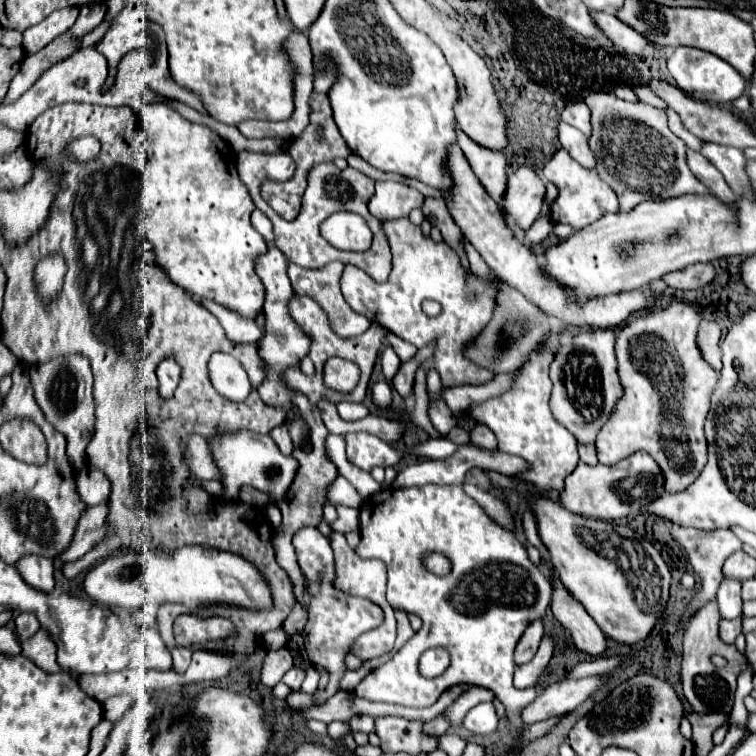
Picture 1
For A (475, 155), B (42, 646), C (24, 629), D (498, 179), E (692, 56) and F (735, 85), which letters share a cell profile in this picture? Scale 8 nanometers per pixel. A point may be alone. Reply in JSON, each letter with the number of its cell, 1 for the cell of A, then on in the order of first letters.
{"A":1,"B":2,"C":3,"D":1,"E":4,"F":4}

